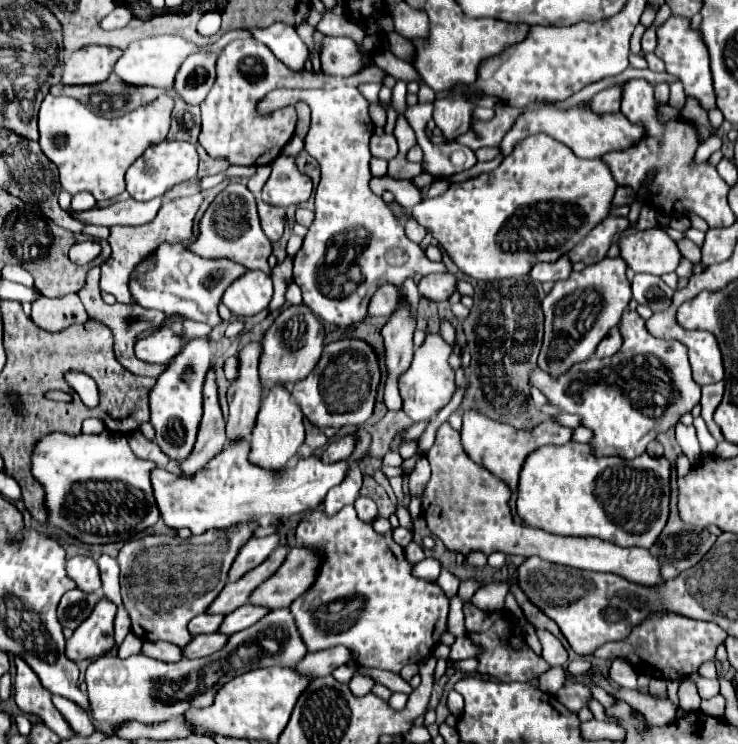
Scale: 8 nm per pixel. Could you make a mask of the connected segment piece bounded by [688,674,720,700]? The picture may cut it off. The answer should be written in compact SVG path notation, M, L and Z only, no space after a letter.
M698 674L688 676L688 680L696 682L696 686L698 686L698 694L700 694L700 698L702 698L702 700L708 700L708 698L712 698L712 696L716 696L716 694L720 692L720 684L718 684L718 680L698 678Z

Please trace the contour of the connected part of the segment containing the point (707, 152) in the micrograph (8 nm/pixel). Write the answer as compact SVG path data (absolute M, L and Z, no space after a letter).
M717 135L710 136L697 148L694 161L696 163L707 161L714 152L720 150L721 146L722 141Z

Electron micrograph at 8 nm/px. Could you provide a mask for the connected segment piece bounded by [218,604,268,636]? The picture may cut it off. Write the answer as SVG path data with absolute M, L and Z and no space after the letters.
M244 604L240 606L238 610L234 610L232 614L226 614L220 628L218 628L218 634L224 634L224 636L230 636L238 630L244 630L248 626L252 626L254 622L258 622L264 614L268 614L268 608L260 608L260 606L252 606L252 604Z

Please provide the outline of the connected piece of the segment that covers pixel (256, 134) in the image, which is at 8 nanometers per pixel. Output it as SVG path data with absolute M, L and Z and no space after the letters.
M234 40L230 42L218 56L216 62L216 82L214 88L210 90L208 98L200 104L202 108L202 132L200 132L200 144L206 148L210 156L224 156L232 164L238 166L260 166L260 164L270 164L276 156L280 156L282 148L286 142L292 138L294 128L296 128L296 110L294 106L288 106L284 110L276 110L270 118L260 118L256 114L256 102L274 88L286 86L286 88L324 88L332 86L328 82L340 82L342 78L326 74L324 70L290 70L284 66L262 42L256 40Z

